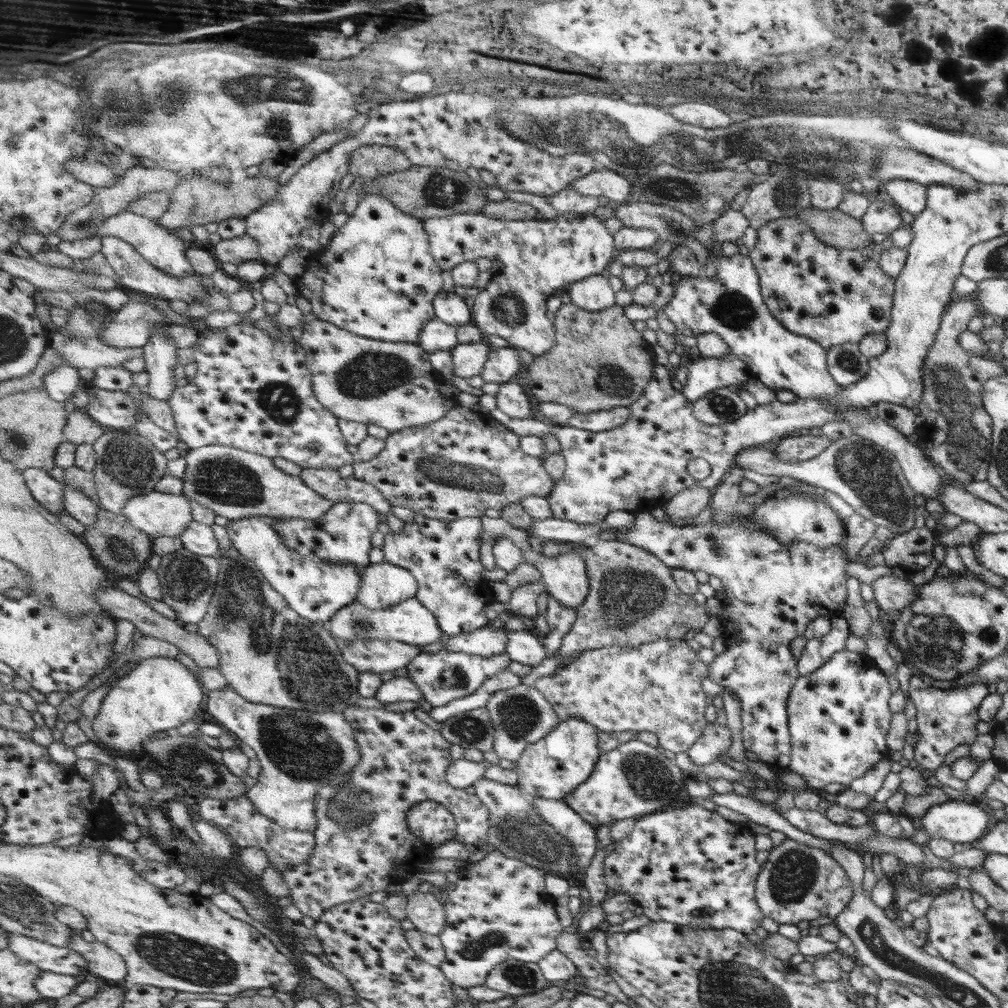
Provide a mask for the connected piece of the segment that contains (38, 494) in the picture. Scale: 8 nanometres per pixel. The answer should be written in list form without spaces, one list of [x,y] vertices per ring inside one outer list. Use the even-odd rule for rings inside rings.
[[[28,468],[23,474],[35,497],[56,514],[66,510],[66,484],[44,468]]]

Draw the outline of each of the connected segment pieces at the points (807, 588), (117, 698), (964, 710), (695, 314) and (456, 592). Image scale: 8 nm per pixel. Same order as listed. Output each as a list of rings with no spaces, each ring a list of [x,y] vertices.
[[[644,513],[638,516],[638,522],[634,524],[631,528],[621,529],[620,532],[616,532],[614,535],[609,535],[612,538],[622,538],[628,543],[634,543],[636,546],[644,547],[645,549],[651,550],[652,553],[659,555],[664,562],[668,563],[668,566],[672,566],[673,569],[683,568],[686,570],[693,570],[698,572],[698,570],[704,570],[709,576],[716,576],[720,578],[722,584],[724,585],[723,591],[726,592],[726,601],[724,604],[723,617],[720,618],[720,623],[725,624],[727,630],[725,632],[725,637],[727,640],[727,646],[725,650],[716,655],[712,659],[712,663],[708,664],[708,678],[716,684],[720,684],[723,688],[728,688],[732,692],[738,695],[741,700],[741,722],[742,722],[742,741],[743,746],[746,751],[753,752],[756,754],[758,759],[760,759],[760,765],[770,766],[773,771],[779,772],[781,770],[787,770],[787,766],[790,765],[791,760],[791,743],[789,736],[788,718],[787,718],[787,700],[790,696],[790,691],[794,686],[797,678],[799,677],[796,663],[797,658],[792,656],[790,652],[790,642],[794,640],[797,636],[804,634],[807,624],[818,618],[819,616],[824,616],[830,619],[834,614],[840,614],[841,610],[846,602],[847,590],[846,582],[848,582],[848,574],[846,573],[846,548],[844,545],[832,545],[830,547],[816,547],[810,542],[804,541],[792,541],[792,543],[779,544],[779,542],[772,536],[772,533],[766,533],[764,527],[760,527],[758,523],[747,522],[731,522],[728,525],[718,525],[718,523],[709,521],[704,524],[697,525],[684,525],[683,527],[675,526],[672,523],[662,521],[662,517],[659,513]]]
[[[170,657],[143,660],[138,667],[118,680],[104,700],[102,715],[93,729],[100,739],[99,745],[116,755],[130,755],[157,731],[171,731],[190,723],[198,715],[206,692],[202,681],[184,662]]]
[[[921,676],[910,678],[910,698],[916,707],[917,742],[914,747],[914,761],[926,770],[936,771],[944,764],[945,757],[960,745],[971,746],[978,736],[978,708],[988,694],[986,685],[970,683],[962,687],[937,689],[922,681]]]
[[[739,253],[730,258],[722,256],[720,261],[722,266],[718,268],[716,280],[709,281],[706,277],[701,278],[700,276],[683,276],[681,282],[673,283],[674,296],[662,309],[669,320],[674,323],[680,335],[698,338],[705,332],[720,334],[731,352],[742,359],[742,363],[747,367],[751,376],[775,392],[786,389],[794,392],[800,398],[836,399],[836,395],[842,391],[842,388],[834,382],[827,370],[827,351],[811,338],[786,330],[772,317],[762,298],[759,277],[751,259]]]
[[[416,515],[413,520],[400,523],[396,528],[391,527],[390,532],[385,535],[385,545],[382,549],[385,553],[385,560],[396,564],[396,566],[403,566],[416,575],[420,584],[418,600],[438,615],[440,625],[447,636],[471,633],[474,630],[488,627],[492,623],[486,614],[486,606],[496,601],[496,598],[490,593],[489,580],[484,575],[486,566],[482,562],[482,541],[480,538],[482,532],[484,532],[482,518],[468,517],[458,521],[444,522]]]

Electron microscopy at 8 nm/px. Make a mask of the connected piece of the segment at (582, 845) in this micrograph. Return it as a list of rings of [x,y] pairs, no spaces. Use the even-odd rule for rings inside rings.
[[[532,797],[540,816],[564,836],[571,840],[573,860],[578,865],[580,875],[588,874],[600,844],[598,829],[586,822],[583,816],[565,800]]]

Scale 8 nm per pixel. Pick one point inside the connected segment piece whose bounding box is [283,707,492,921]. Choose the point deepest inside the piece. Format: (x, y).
(365, 842)

